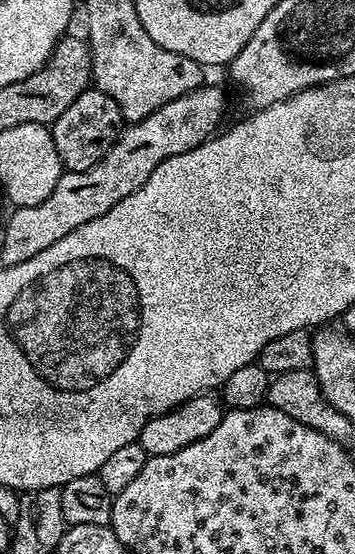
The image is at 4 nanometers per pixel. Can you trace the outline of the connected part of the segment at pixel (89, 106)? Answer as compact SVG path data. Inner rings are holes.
M88 87L84 93L77 95L77 99L73 99L73 104L55 120L54 125L50 126L57 155L68 173L89 171L89 167L101 163L101 159L105 159L113 143L117 143L124 128L125 122L117 103L113 103L109 95L94 87Z

